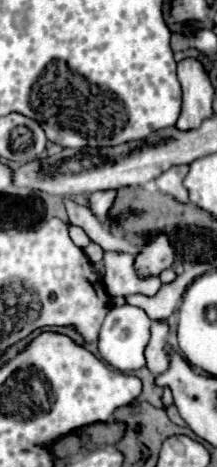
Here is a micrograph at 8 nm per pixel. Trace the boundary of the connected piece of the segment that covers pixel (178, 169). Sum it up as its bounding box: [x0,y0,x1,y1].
[155,166,189,202]

